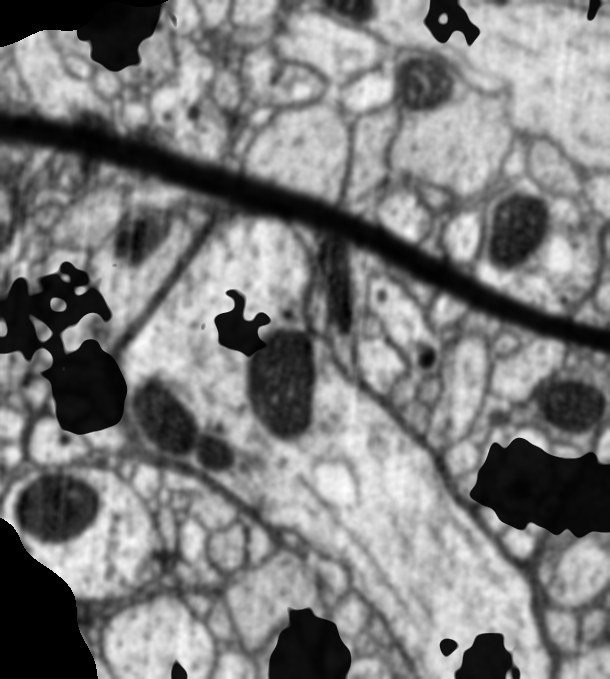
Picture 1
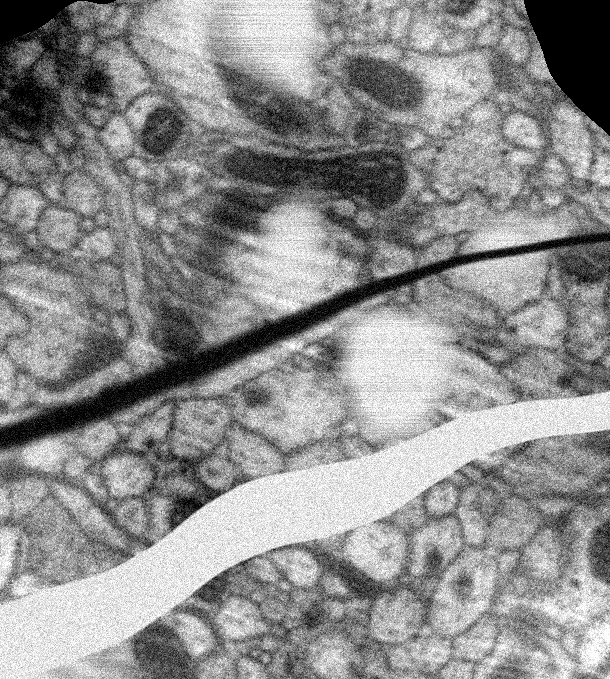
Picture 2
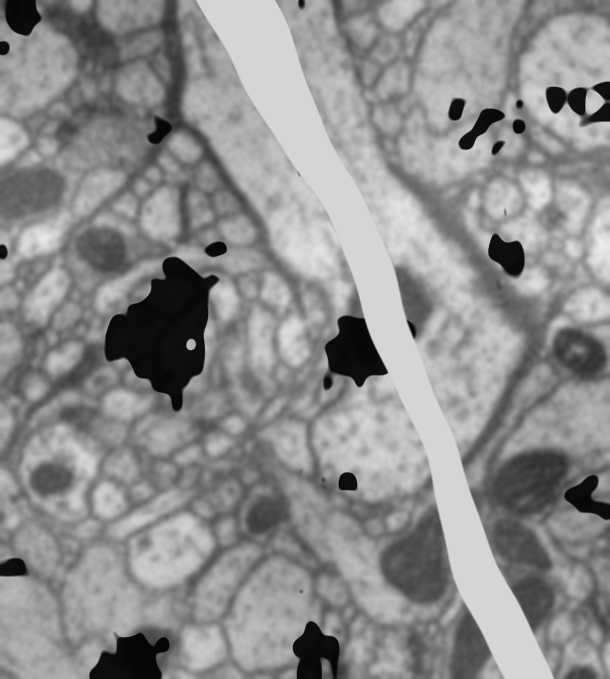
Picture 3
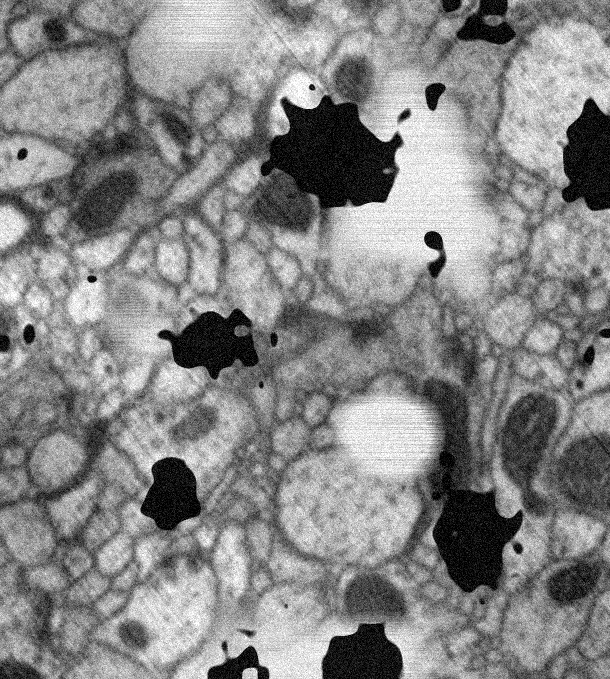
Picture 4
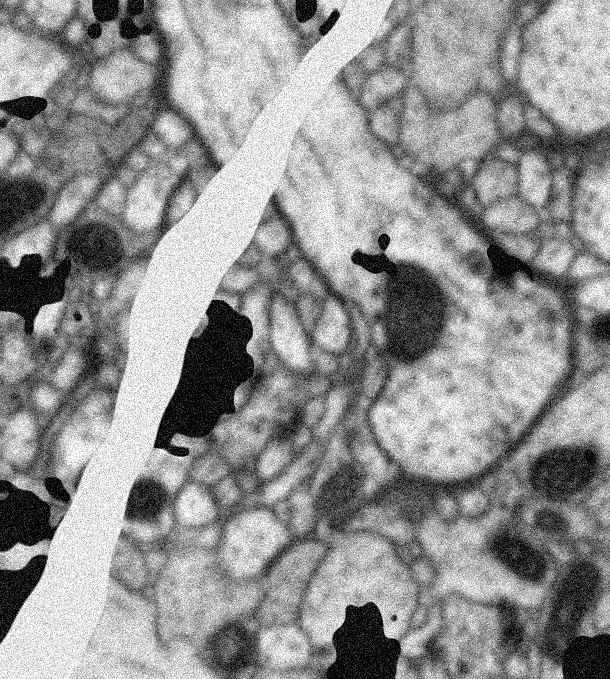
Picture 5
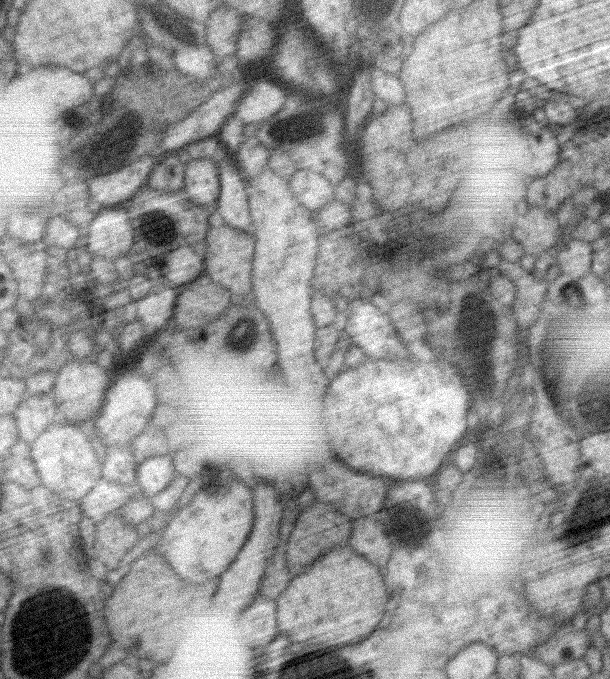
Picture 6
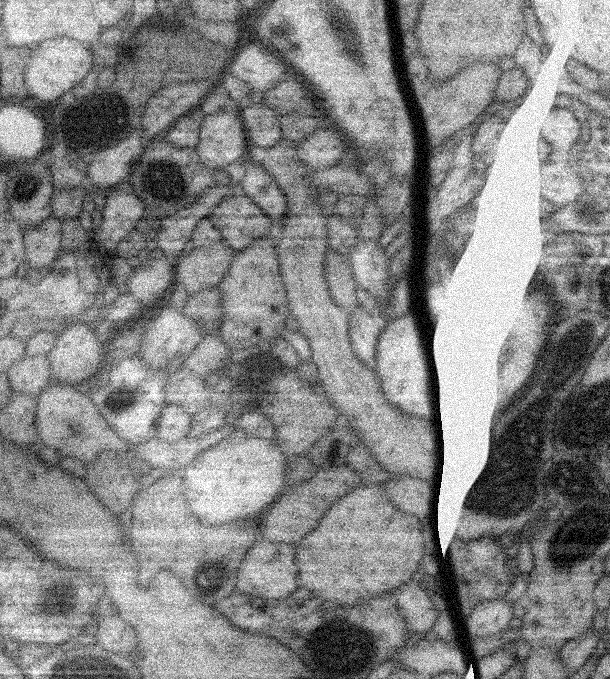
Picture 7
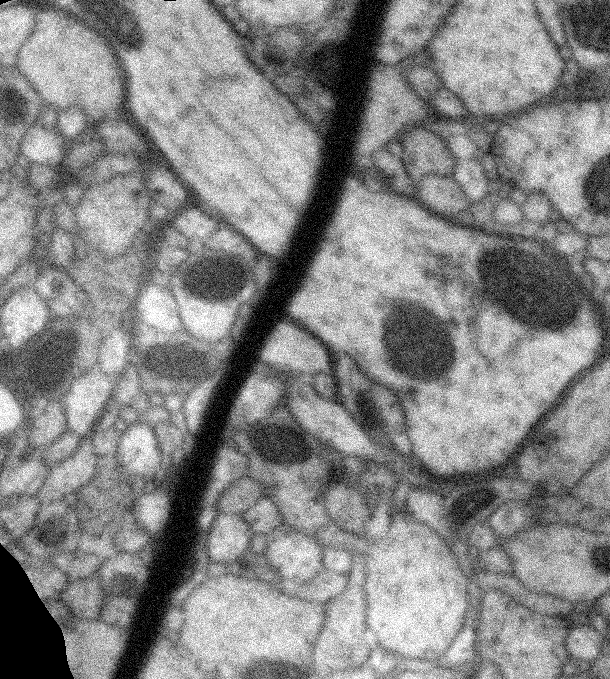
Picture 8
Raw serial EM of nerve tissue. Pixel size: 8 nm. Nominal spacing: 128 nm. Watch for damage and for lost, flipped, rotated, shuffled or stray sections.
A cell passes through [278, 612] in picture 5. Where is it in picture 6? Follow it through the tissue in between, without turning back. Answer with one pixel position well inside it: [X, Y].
[323, 527]

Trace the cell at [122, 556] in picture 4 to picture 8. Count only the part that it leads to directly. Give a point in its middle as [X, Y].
[229, 542]

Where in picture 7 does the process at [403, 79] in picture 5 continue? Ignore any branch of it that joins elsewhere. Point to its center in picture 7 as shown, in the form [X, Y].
[405, 5]

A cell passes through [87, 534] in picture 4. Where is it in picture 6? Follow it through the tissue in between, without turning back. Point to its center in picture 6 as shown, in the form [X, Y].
[153, 442]

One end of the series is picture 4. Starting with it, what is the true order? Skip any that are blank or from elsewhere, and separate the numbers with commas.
4, 6, 2, 7, 3, 5, 1, 8

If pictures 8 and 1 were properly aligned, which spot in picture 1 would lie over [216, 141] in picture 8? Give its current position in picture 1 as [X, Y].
[489, 626]

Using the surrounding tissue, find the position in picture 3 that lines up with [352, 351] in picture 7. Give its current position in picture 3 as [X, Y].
[276, 433]

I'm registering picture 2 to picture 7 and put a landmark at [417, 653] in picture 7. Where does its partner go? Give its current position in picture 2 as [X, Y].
[582, 205]

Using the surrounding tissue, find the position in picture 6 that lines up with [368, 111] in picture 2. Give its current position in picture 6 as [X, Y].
[546, 513]

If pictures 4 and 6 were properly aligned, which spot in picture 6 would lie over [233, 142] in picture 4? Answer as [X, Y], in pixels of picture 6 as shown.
[265, 64]

